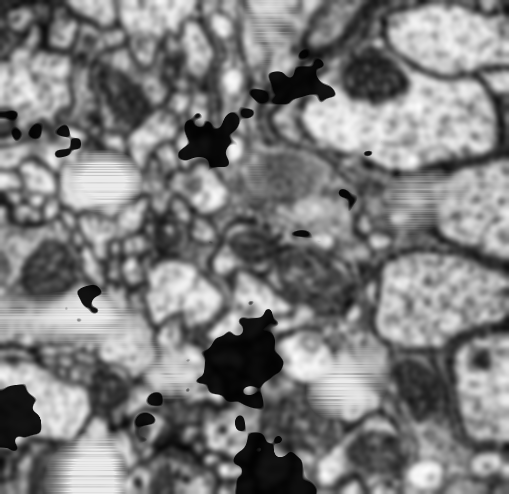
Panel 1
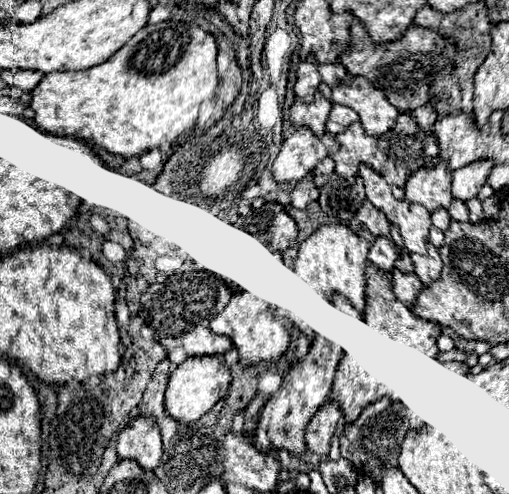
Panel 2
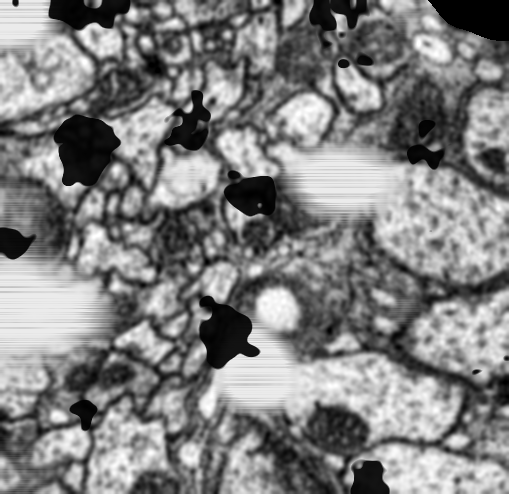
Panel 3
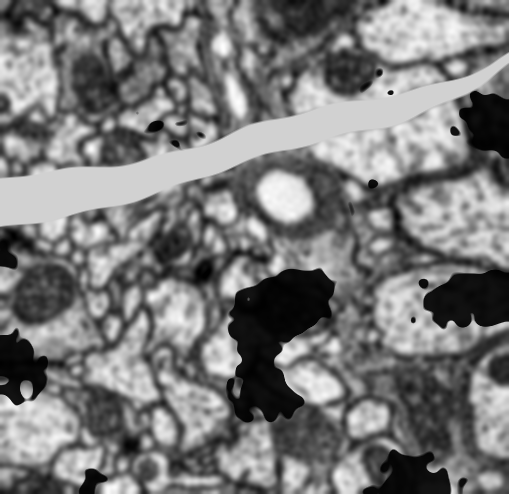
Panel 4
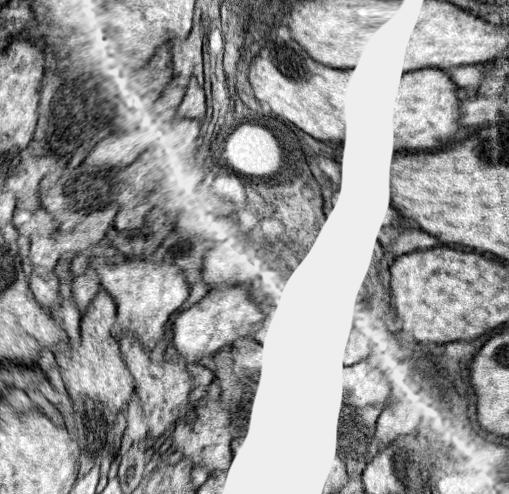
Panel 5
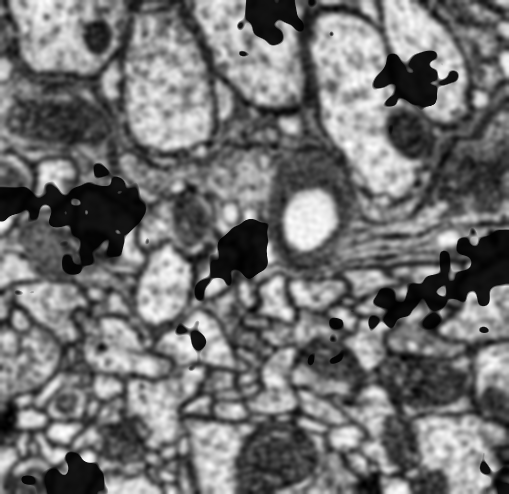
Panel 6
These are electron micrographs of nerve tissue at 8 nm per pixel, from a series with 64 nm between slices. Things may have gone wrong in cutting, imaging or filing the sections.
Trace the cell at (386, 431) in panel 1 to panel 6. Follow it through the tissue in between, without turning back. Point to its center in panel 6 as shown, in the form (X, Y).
(0, 181)

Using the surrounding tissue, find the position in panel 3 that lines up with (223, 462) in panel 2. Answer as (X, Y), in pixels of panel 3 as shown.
(278, 52)

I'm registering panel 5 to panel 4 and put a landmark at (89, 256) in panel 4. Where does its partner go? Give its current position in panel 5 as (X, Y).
(33, 237)

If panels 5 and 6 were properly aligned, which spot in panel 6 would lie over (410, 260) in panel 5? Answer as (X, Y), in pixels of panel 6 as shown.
(207, 112)

